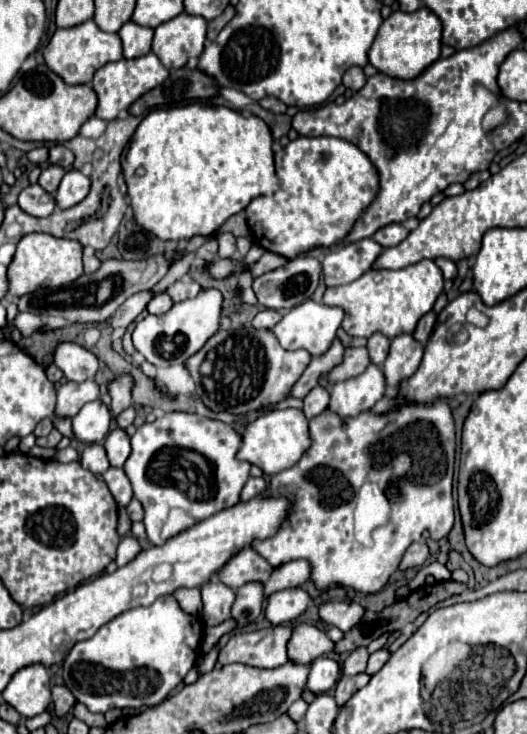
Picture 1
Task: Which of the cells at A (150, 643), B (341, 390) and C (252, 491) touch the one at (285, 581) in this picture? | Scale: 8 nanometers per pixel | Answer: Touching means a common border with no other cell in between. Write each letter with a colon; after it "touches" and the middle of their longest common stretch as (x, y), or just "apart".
A: apart
B: apart
C: apart

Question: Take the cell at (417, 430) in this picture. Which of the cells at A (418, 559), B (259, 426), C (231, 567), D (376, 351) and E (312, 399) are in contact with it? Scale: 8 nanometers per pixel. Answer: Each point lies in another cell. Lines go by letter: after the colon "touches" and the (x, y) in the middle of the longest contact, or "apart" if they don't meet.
A: touches (405, 552)
B: touches (300, 457)
C: touches (262, 556)
D: apart
E: touches (318, 413)

